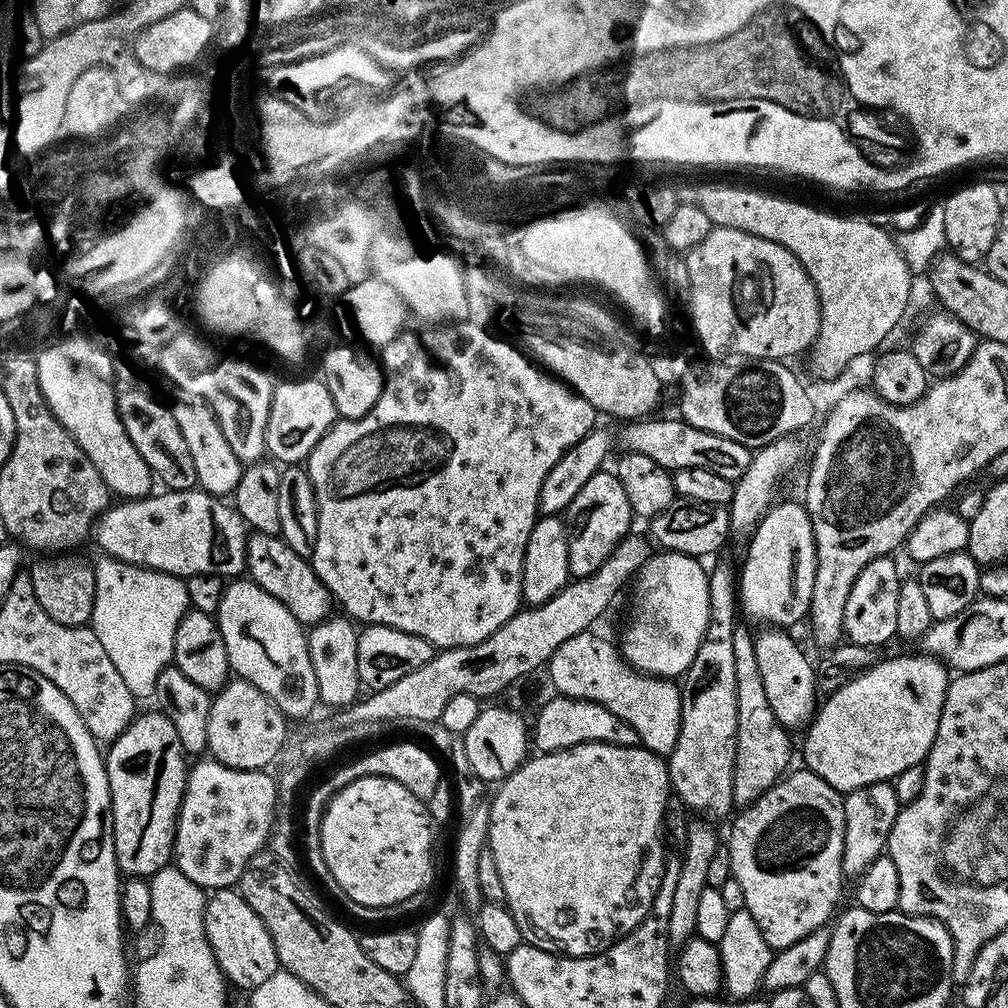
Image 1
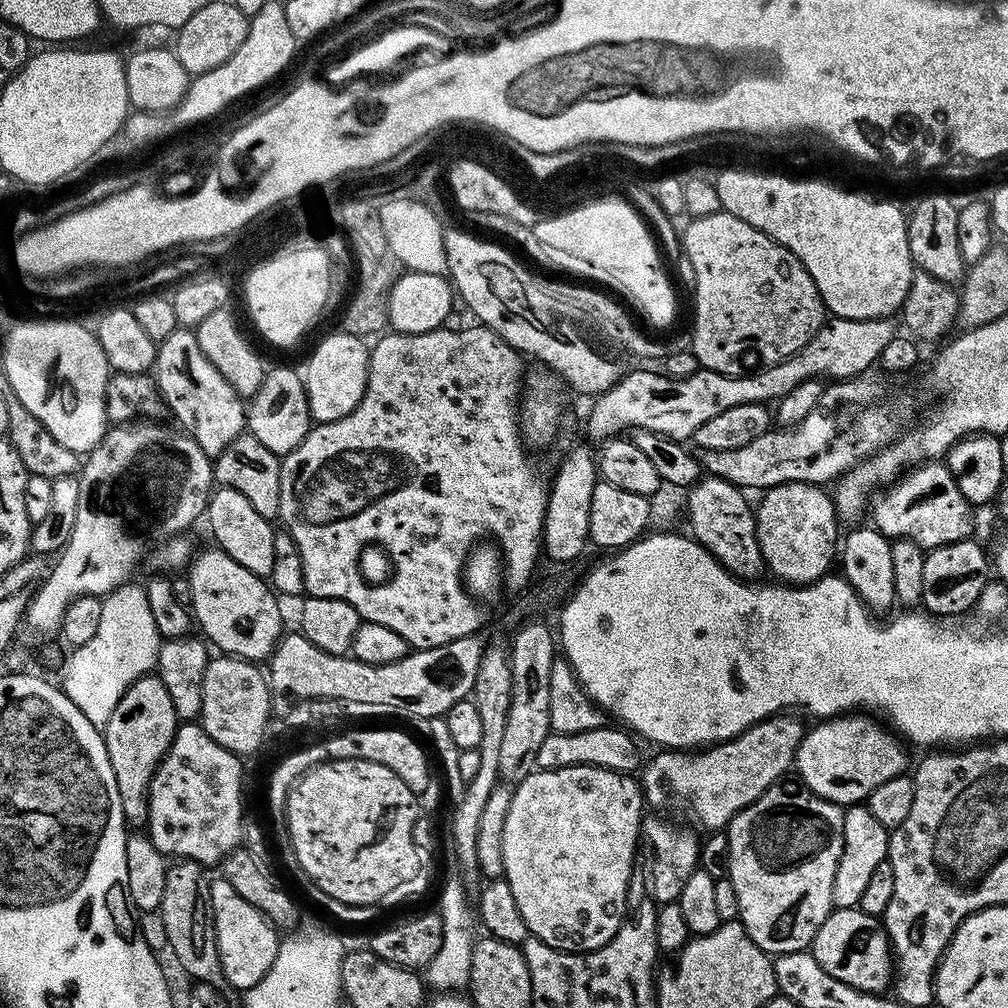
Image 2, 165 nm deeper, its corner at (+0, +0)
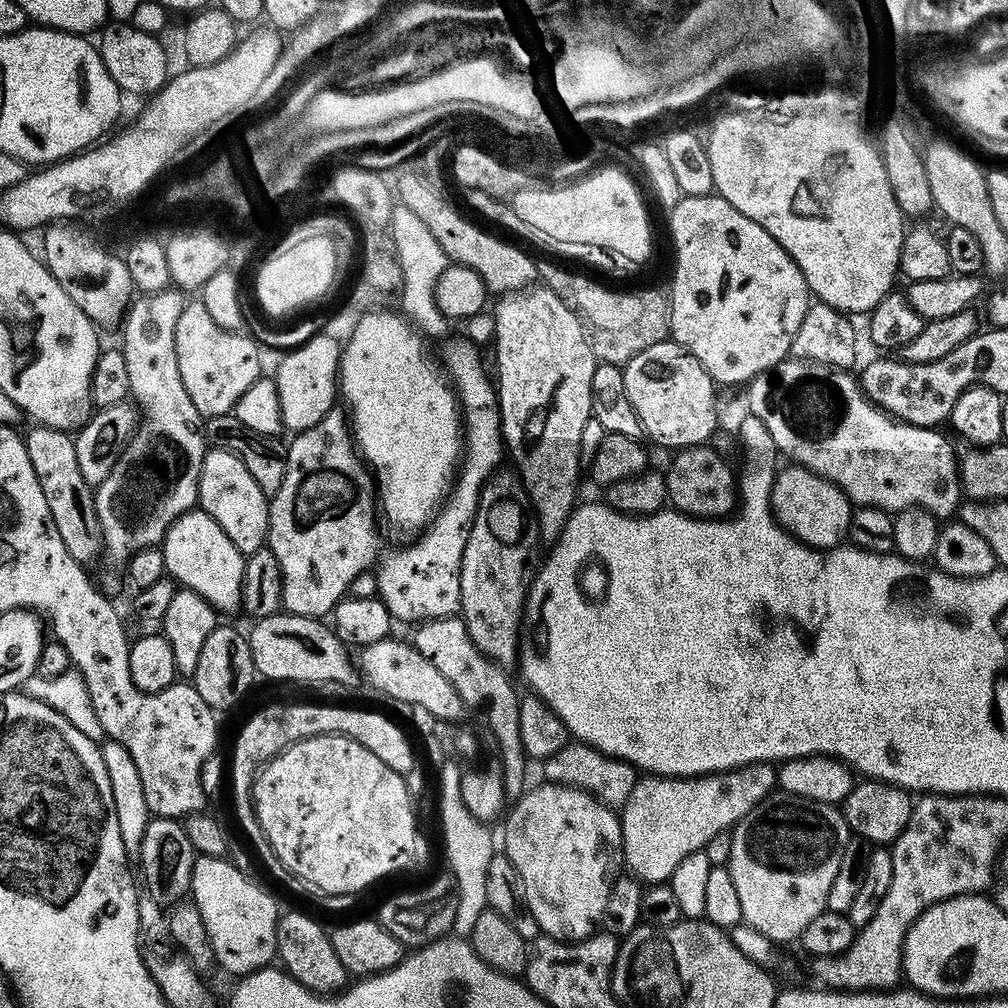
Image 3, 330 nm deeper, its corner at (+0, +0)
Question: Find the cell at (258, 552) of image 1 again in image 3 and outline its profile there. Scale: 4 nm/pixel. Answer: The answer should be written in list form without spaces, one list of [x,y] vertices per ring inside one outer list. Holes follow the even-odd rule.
[[[214,447],[205,451],[196,498],[199,511],[210,514],[210,518],[222,526],[222,534],[226,534],[226,538],[230,538],[240,552],[251,554],[265,547],[269,497],[264,495],[258,482],[254,482],[254,477],[246,471],[246,465],[239,458],[234,458],[234,454]]]

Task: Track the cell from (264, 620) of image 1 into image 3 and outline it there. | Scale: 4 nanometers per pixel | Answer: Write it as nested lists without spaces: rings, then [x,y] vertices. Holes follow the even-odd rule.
[[[193,510],[178,517],[164,535],[162,551],[167,575],[172,577],[177,585],[194,590],[202,598],[206,598],[206,602],[210,602],[210,606],[215,608],[217,613],[224,614],[240,608],[240,591],[246,556],[238,550],[238,546],[234,546],[234,542],[230,542],[230,538],[226,538],[226,534],[222,534],[222,526],[218,526],[218,522],[210,518],[210,514]]]

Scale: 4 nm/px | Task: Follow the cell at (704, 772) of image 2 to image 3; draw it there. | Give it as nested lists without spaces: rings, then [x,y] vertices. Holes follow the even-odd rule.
[[[771,763],[766,764],[747,764],[741,768],[732,768],[729,772],[710,772],[707,776],[657,776],[655,774],[644,774],[639,777],[634,786],[634,790],[630,790],[630,798],[624,804],[622,811],[619,813],[620,829],[622,830],[622,857],[628,863],[627,870],[636,880],[643,882],[645,885],[662,884],[671,881],[674,870],[678,870],[678,862],[682,862],[682,858],[690,858],[690,854],[695,852],[703,852],[705,846],[710,842],[710,838],[714,838],[714,834],[722,834],[735,828],[737,822],[742,818],[746,818],[746,814],[750,814],[750,810],[754,810],[761,804],[767,796],[773,795],[777,791],[776,768]]]

